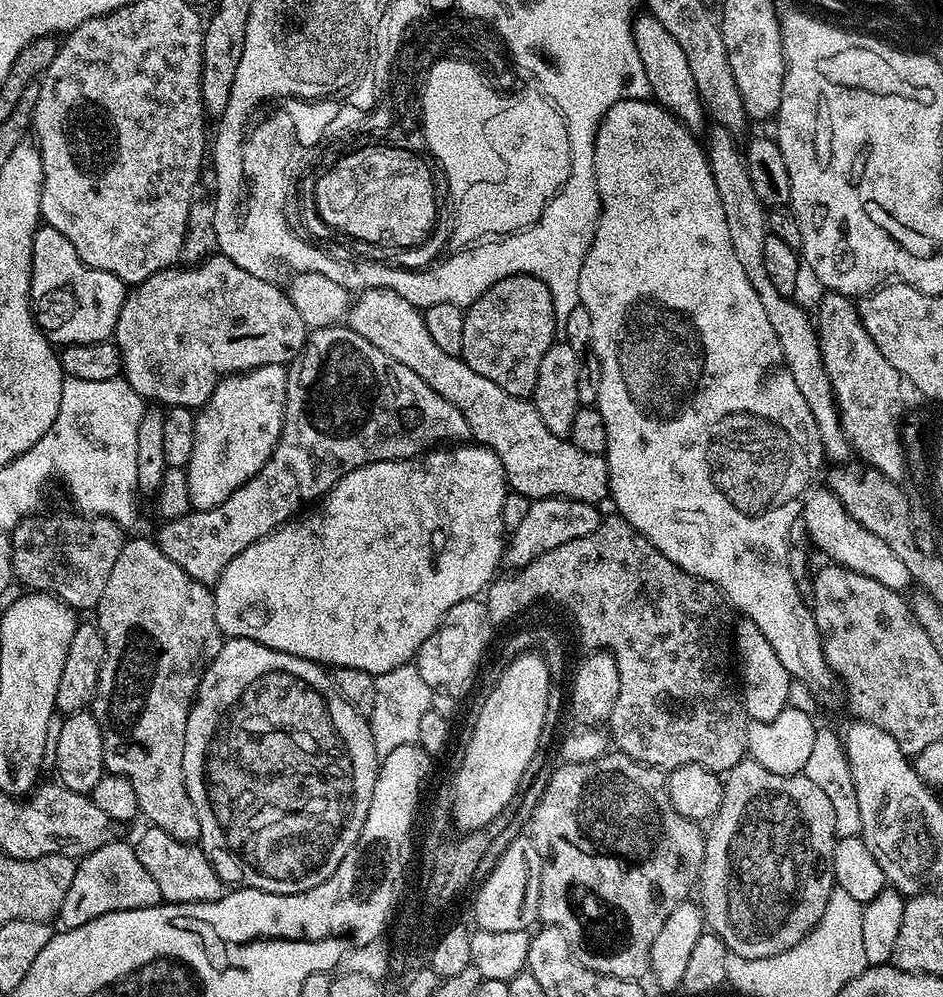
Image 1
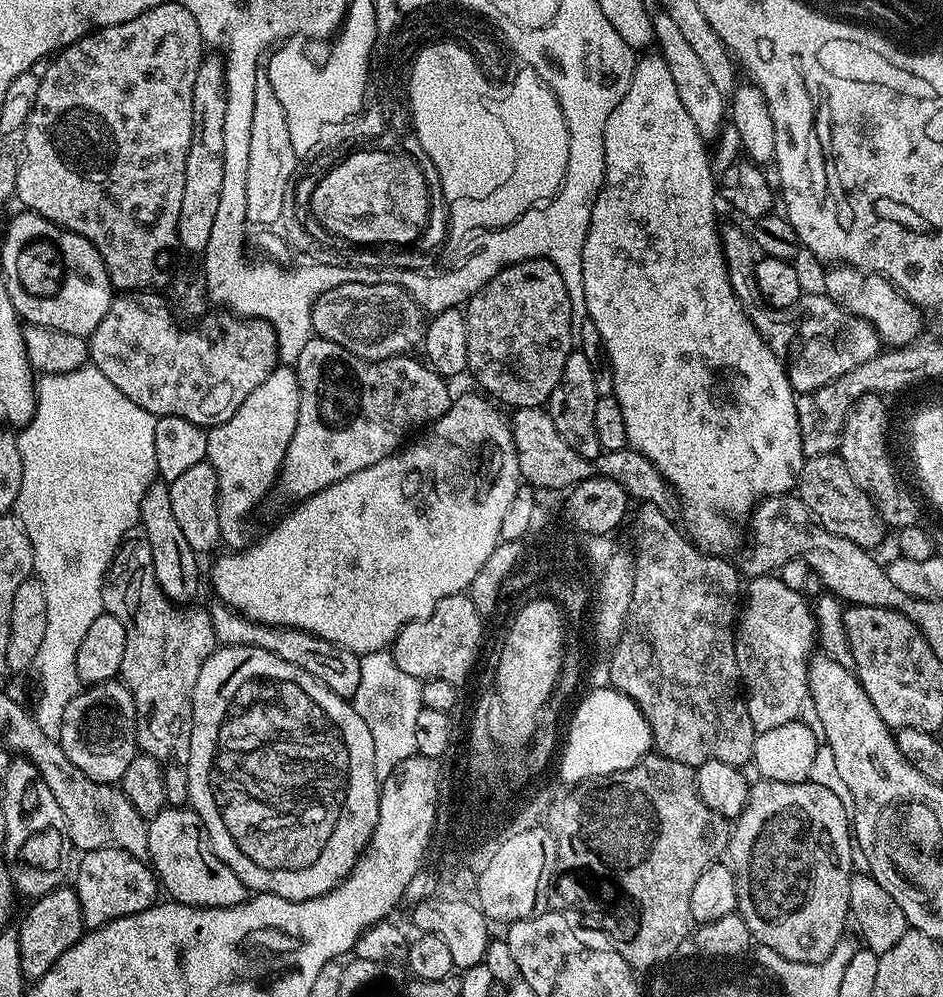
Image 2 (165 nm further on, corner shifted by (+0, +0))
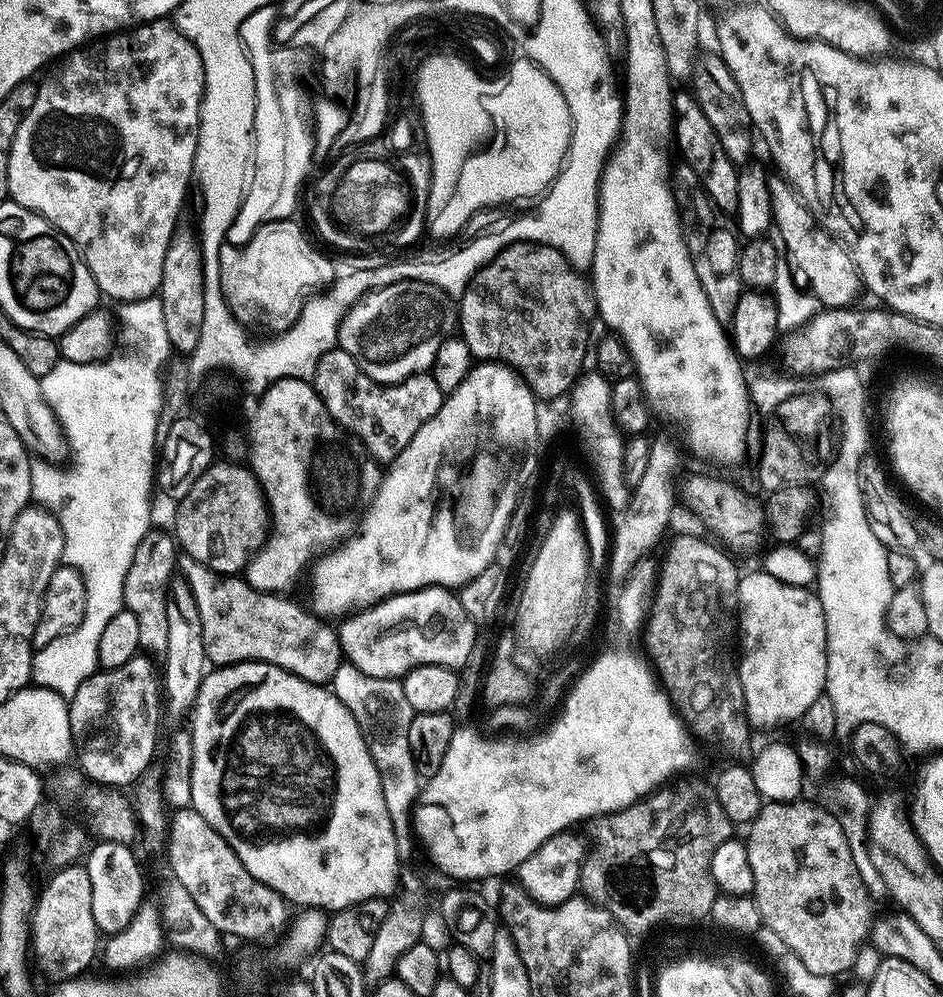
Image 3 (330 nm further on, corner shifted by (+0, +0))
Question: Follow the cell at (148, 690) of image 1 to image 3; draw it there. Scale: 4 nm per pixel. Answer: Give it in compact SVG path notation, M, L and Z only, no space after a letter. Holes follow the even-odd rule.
M149 530L142 542L138 542L138 550L134 550L134 562L130 562L130 570L126 570L124 579L124 607L132 611L134 618L138 618L140 647L148 654L163 654L166 650L168 586L178 568L178 545L173 533L156 531Z

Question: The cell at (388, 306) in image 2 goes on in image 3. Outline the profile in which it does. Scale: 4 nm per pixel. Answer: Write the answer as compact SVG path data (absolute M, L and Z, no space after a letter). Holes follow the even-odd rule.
M417 280L394 282L390 286L375 288L367 292L357 304L339 317L340 329L337 330L338 347L350 354L358 366L374 382L379 384L401 384L406 378L417 376L419 372L428 372L434 362L434 354L442 342L453 335L458 328L458 308L453 297L442 290Z

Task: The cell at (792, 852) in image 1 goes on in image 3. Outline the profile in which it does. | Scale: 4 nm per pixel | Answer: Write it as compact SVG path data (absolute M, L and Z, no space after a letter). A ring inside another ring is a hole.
M807 798L799 800L791 800L789 804L774 804L771 802L765 803L761 807L759 815L752 821L747 829L746 843L748 845L748 857L750 858L750 868L754 870L754 890L751 892L751 897L755 900L758 910L764 919L763 927L769 928L778 936L788 947L793 955L798 957L802 962L802 966L806 966L806 970L810 970L819 976L831 976L839 978L840 975L851 973L852 964L858 956L858 952L862 945L869 939L872 922L874 919L873 898L863 885L863 880L859 876L859 871L856 869L857 857L852 856L852 848L848 845L848 836L844 833L842 825L836 821L836 816L832 812L827 812L824 808L819 808L816 804L811 804Z

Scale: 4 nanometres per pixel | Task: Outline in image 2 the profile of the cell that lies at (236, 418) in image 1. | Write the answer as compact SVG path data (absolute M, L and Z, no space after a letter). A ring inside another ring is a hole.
M277 366L258 386L258 390L250 393L250 398L234 410L234 418L230 422L222 422L216 428L207 429L208 434L208 458L207 463L214 466L214 474L218 478L218 518L220 519L220 538L227 547L232 550L240 550L249 543L250 537L244 529L244 519L256 508L256 503L267 494L273 491L274 485L278 480L278 473L284 455L286 446L290 438L294 438L294 426L298 426L298 402L300 401L300 387L296 377L295 367Z

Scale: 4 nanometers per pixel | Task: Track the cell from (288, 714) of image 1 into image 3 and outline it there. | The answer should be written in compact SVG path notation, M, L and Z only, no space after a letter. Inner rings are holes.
M244 660L240 664L216 666L205 675L198 690L198 698L190 713L190 733L193 742L192 764L192 803L196 809L222 838L238 854L242 866L258 882L270 886L289 905L299 906L304 910L327 910L334 913L339 908L349 908L358 902L382 900L386 898L386 886L398 882L402 875L402 857L396 849L394 822L386 810L386 798L382 792L382 782L378 766L368 749L360 723L346 710L346 706L325 685L311 684L298 678L293 672L282 670L268 664L265 660Z

